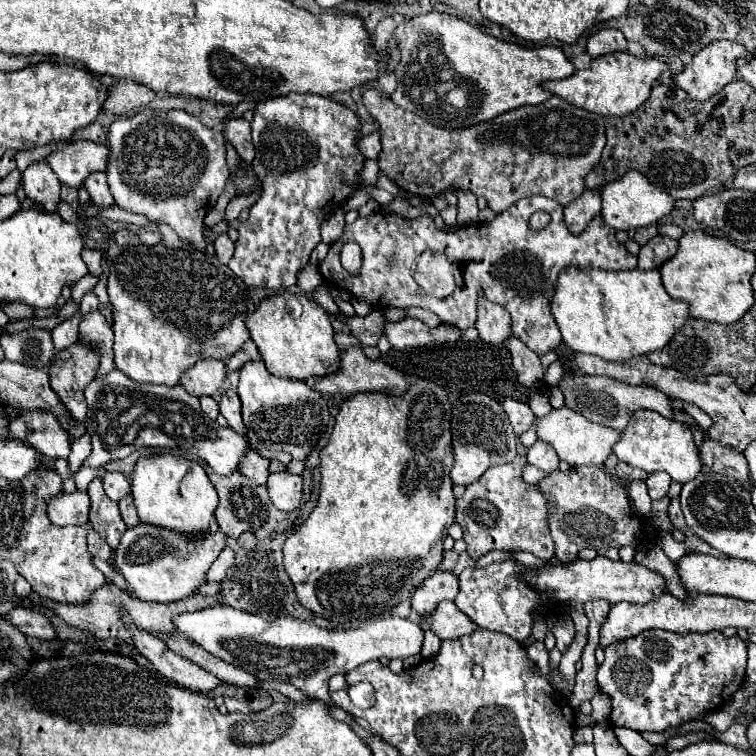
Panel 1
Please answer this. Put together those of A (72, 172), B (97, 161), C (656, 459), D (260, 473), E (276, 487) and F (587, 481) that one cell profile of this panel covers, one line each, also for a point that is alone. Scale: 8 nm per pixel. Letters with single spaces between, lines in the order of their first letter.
A B
C
D
E
F

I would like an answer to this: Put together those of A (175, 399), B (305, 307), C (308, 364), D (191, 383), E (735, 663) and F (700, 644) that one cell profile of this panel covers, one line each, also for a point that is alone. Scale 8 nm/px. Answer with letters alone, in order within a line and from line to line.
A
B C
D
E F

